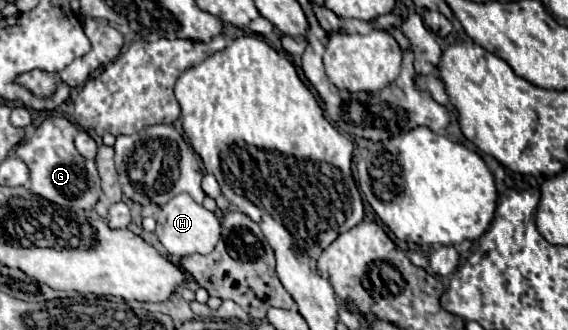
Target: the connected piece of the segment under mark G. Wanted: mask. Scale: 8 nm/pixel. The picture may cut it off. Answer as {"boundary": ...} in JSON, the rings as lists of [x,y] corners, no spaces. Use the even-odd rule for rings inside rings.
{"boundary":[[[48,117],[36,127],[28,141],[16,145],[16,155],[28,165],[30,171],[30,193],[40,195],[62,207],[92,209],[100,195],[100,177],[94,165],[90,165],[74,147],[74,137],[78,129],[64,117]]]}

